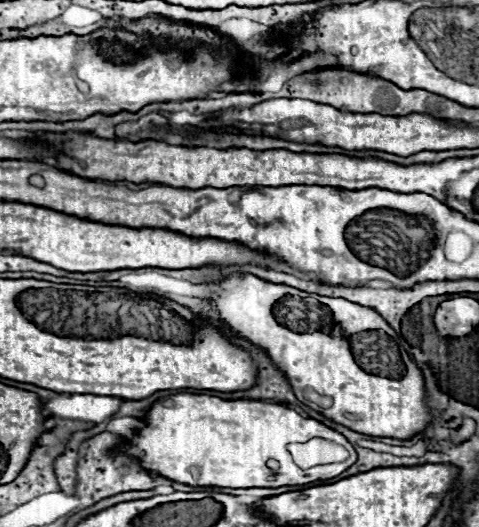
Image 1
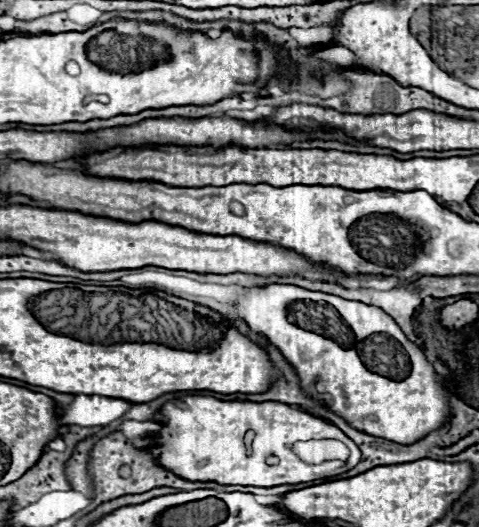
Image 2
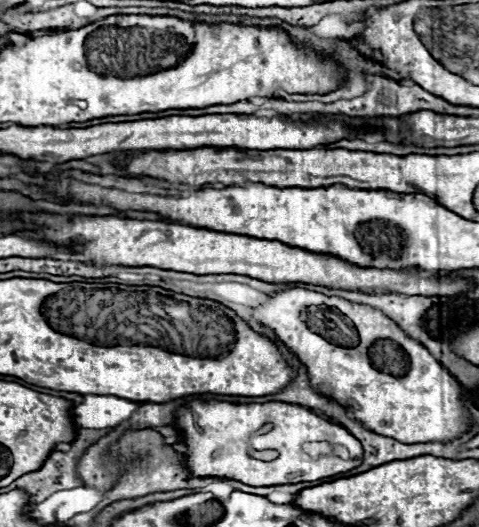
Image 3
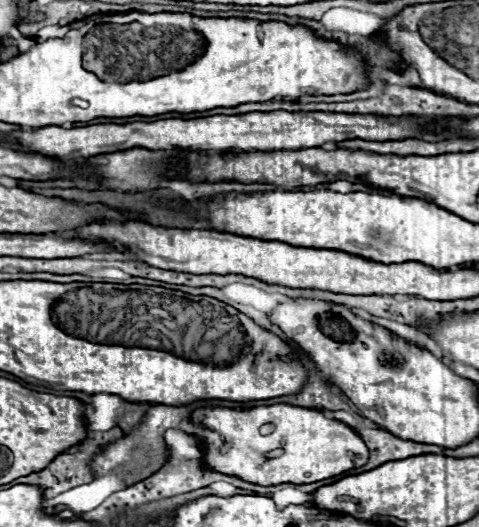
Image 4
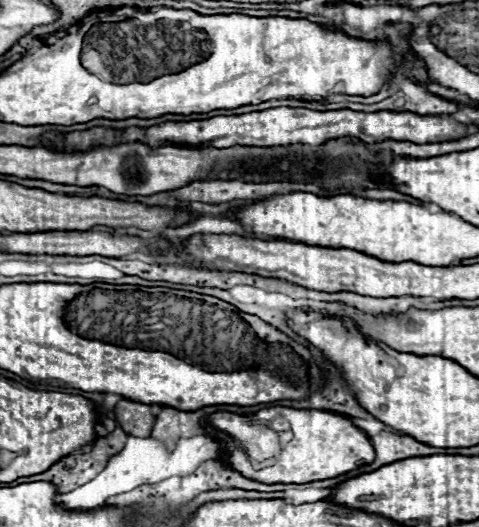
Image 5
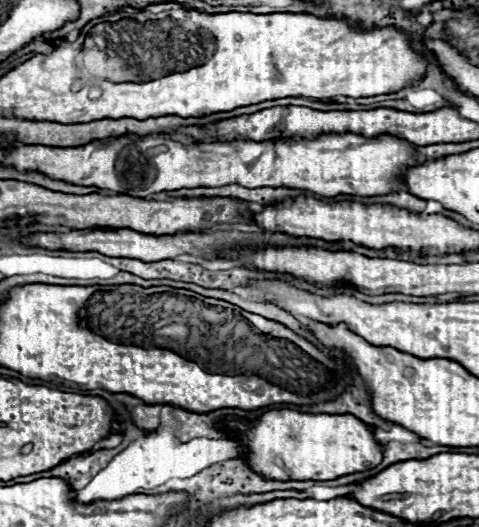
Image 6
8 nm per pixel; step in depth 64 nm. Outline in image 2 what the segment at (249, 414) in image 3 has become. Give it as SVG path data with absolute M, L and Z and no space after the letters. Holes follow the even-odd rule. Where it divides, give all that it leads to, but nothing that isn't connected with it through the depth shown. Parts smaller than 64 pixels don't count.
M182 396L168 402L160 410L162 430L154 434L154 450L158 450L158 462L168 470L174 470L180 478L190 482L218 482L270 488L280 484L300 484L320 478L338 476L348 472L360 462L360 448L334 424L324 422L296 406L282 402L222 402L210 396ZM254 432L246 444L246 434ZM334 438L348 446L348 460L326 460L322 464L306 464L294 452L294 442ZM276 454L278 464L266 464L266 456Z

